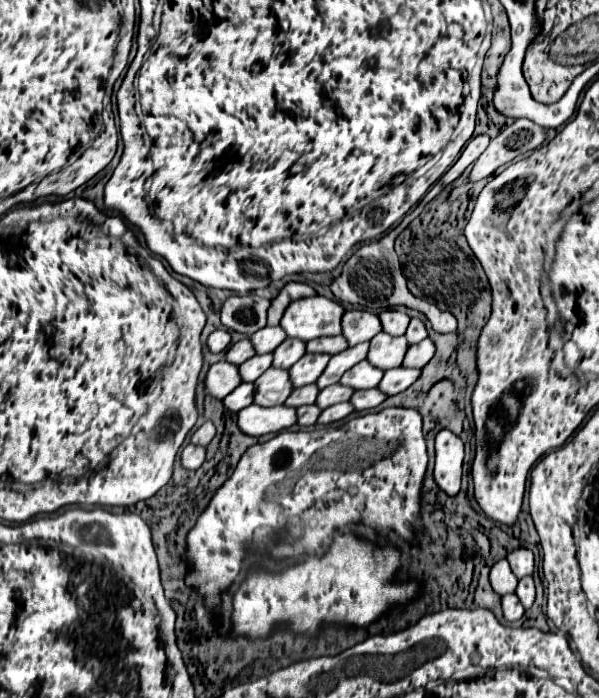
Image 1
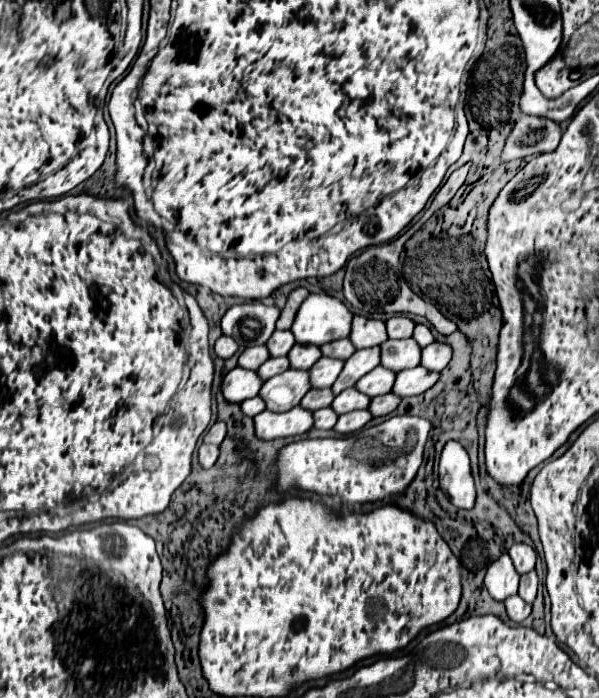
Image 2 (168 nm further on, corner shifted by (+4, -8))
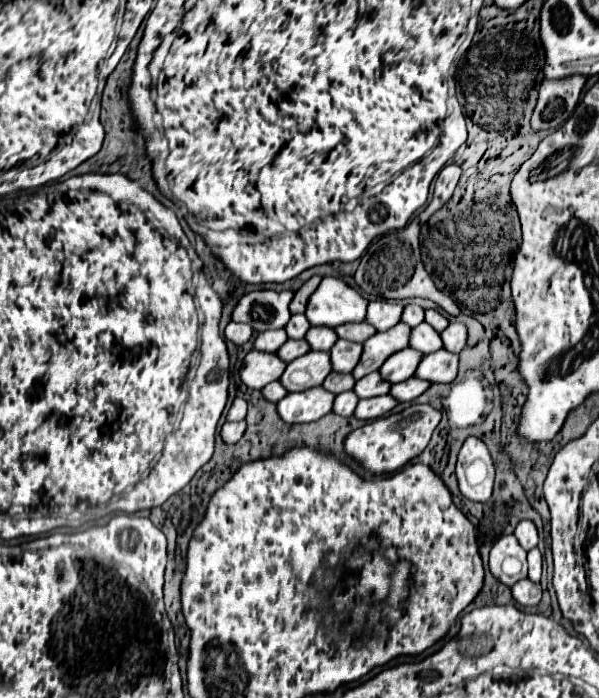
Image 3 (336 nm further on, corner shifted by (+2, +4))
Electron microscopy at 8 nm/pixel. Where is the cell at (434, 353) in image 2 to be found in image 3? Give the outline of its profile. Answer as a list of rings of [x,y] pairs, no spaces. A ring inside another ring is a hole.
[[[451,322],[441,332],[441,338],[443,338],[445,350],[449,350],[453,354],[459,354],[465,348],[465,344],[467,344],[467,326],[461,324],[461,322]]]

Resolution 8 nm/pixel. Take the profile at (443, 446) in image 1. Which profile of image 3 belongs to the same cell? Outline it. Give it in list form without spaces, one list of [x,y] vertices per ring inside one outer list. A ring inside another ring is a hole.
[[[469,436],[459,452],[457,480],[465,498],[473,502],[487,502],[493,494],[495,464],[483,440]]]

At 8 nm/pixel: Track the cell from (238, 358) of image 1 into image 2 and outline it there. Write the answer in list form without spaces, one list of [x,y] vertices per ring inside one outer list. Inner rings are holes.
[[[253,346],[253,348],[245,348],[239,354],[239,366],[247,368],[247,370],[257,370],[265,360],[269,358],[269,352],[265,346]]]

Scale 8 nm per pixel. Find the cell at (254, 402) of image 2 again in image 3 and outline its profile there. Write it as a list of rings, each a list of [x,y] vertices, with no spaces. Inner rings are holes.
[[[277,380],[277,382],[267,384],[261,392],[263,392],[263,396],[265,396],[267,400],[271,400],[271,402],[277,402],[277,400],[281,400],[281,398],[285,398],[285,396],[287,396],[287,388],[285,388],[285,386],[281,386],[281,382],[279,382],[279,380]]]

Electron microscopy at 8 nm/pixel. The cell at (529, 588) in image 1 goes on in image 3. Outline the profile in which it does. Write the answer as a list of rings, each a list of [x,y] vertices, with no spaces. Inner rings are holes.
[[[533,548],[533,550],[529,550],[529,554],[527,554],[527,560],[529,560],[529,580],[533,580],[533,582],[539,582],[539,578],[541,578],[541,562],[543,562],[539,548]]]

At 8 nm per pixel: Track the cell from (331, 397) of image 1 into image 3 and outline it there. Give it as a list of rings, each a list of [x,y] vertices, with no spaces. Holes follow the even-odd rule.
[[[373,372],[361,380],[357,380],[355,384],[355,392],[359,398],[373,398],[373,396],[381,396],[381,394],[389,394],[391,384],[387,380],[381,378],[379,372]]]

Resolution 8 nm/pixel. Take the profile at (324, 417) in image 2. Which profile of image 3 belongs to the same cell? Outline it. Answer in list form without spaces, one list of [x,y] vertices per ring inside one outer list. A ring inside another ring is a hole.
[[[351,390],[351,392],[343,392],[335,398],[335,404],[333,404],[333,412],[335,414],[341,414],[341,416],[353,416],[355,408],[357,408],[357,402],[359,402],[359,396]]]

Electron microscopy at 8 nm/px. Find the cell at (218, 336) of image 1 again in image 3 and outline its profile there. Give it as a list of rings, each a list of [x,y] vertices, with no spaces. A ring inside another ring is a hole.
[[[229,322],[229,326],[225,328],[225,338],[235,342],[237,346],[245,344],[249,338],[253,336],[253,328],[249,324],[237,324],[237,322]]]

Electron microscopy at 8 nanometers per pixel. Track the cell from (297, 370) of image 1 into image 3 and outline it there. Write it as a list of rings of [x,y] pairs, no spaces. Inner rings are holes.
[[[337,340],[337,344],[331,348],[331,364],[337,372],[353,372],[363,352],[363,344],[349,342],[349,340]]]

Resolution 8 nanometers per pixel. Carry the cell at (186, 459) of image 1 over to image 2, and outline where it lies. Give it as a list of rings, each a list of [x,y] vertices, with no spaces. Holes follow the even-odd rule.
[[[203,444],[197,452],[197,460],[201,464],[201,468],[211,468],[215,464],[219,456],[219,446],[211,446],[211,444]]]

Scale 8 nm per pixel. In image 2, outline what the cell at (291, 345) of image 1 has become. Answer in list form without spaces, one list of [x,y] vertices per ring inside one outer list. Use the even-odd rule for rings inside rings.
[[[295,344],[291,352],[287,354],[291,368],[295,370],[309,370],[311,364],[315,364],[321,358],[321,352],[313,344]]]

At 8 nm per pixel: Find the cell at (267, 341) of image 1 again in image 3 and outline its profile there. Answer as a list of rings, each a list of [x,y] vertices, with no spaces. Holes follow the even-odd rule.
[[[295,314],[295,316],[289,320],[289,324],[285,326],[289,338],[305,338],[305,332],[307,332],[309,328],[311,328],[311,324],[309,324],[309,320],[307,320],[305,314]]]

